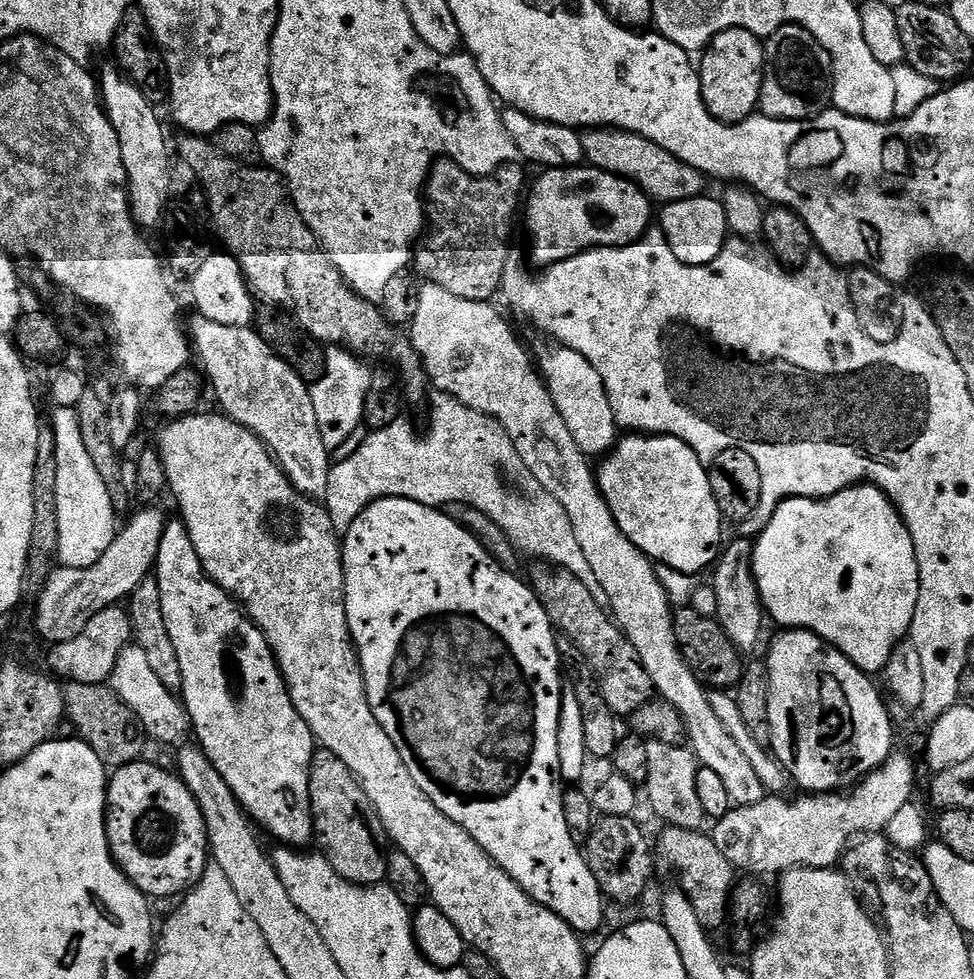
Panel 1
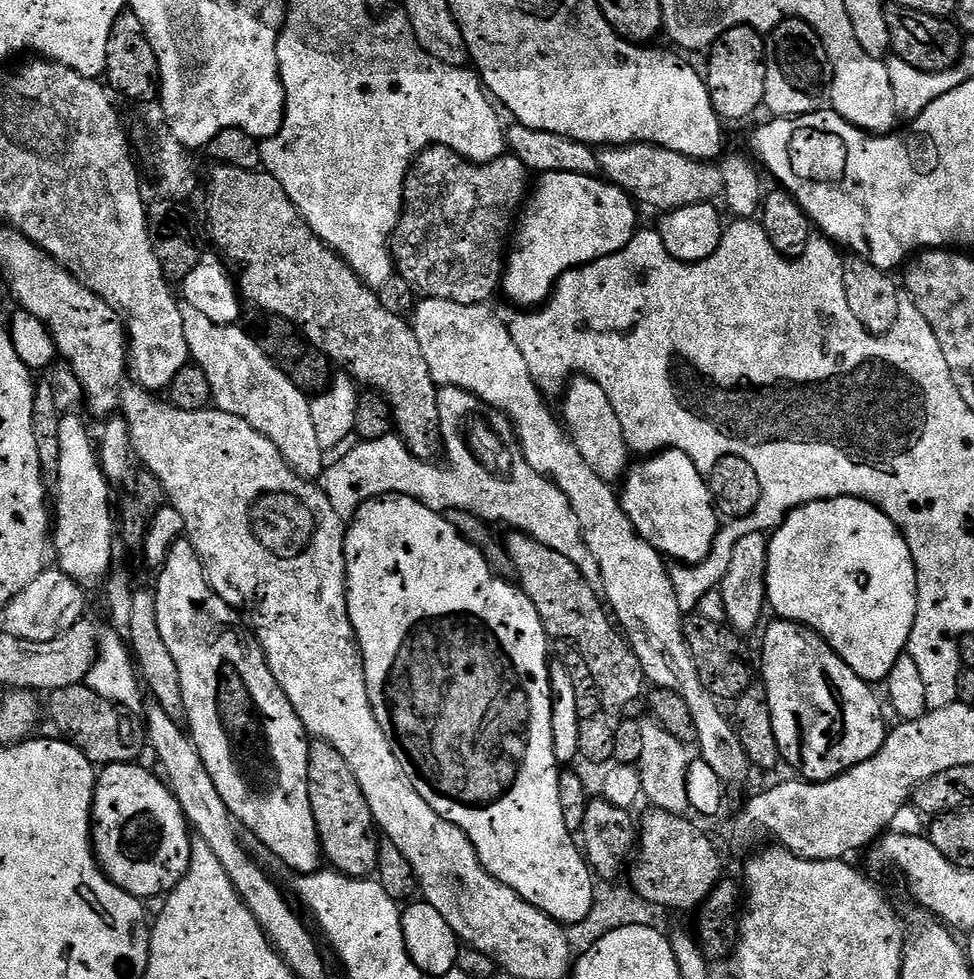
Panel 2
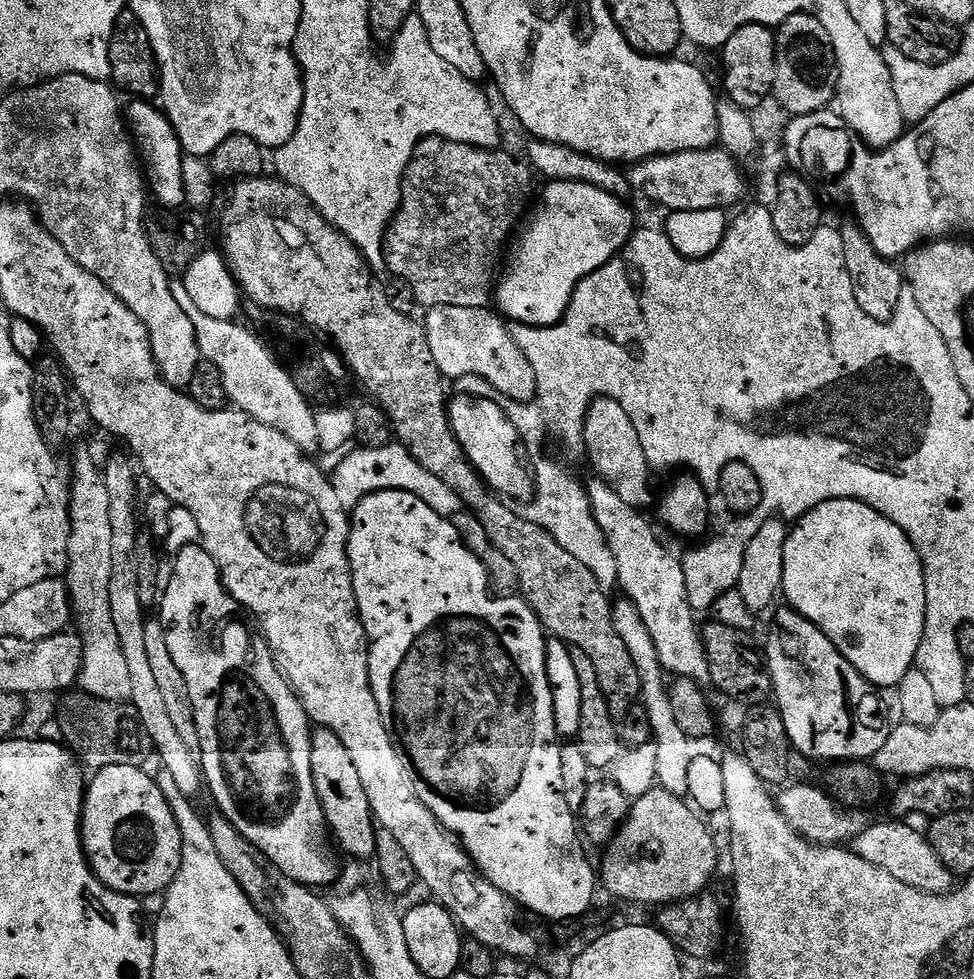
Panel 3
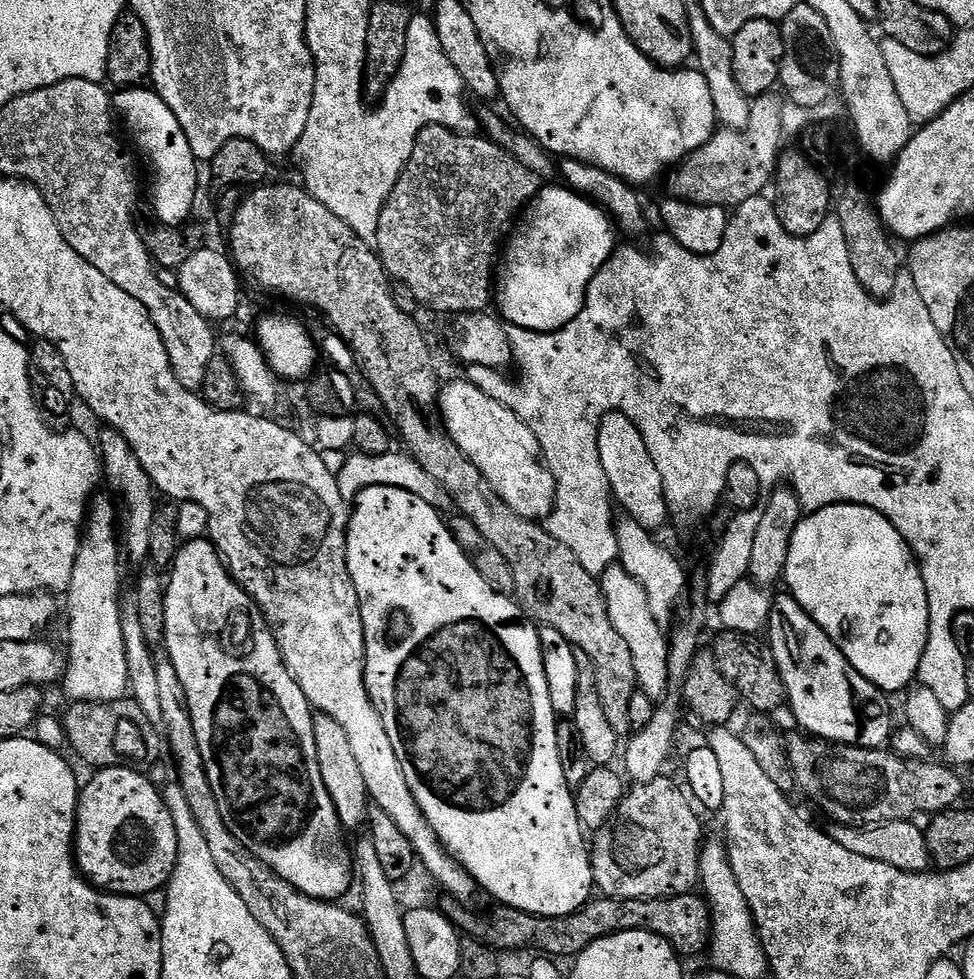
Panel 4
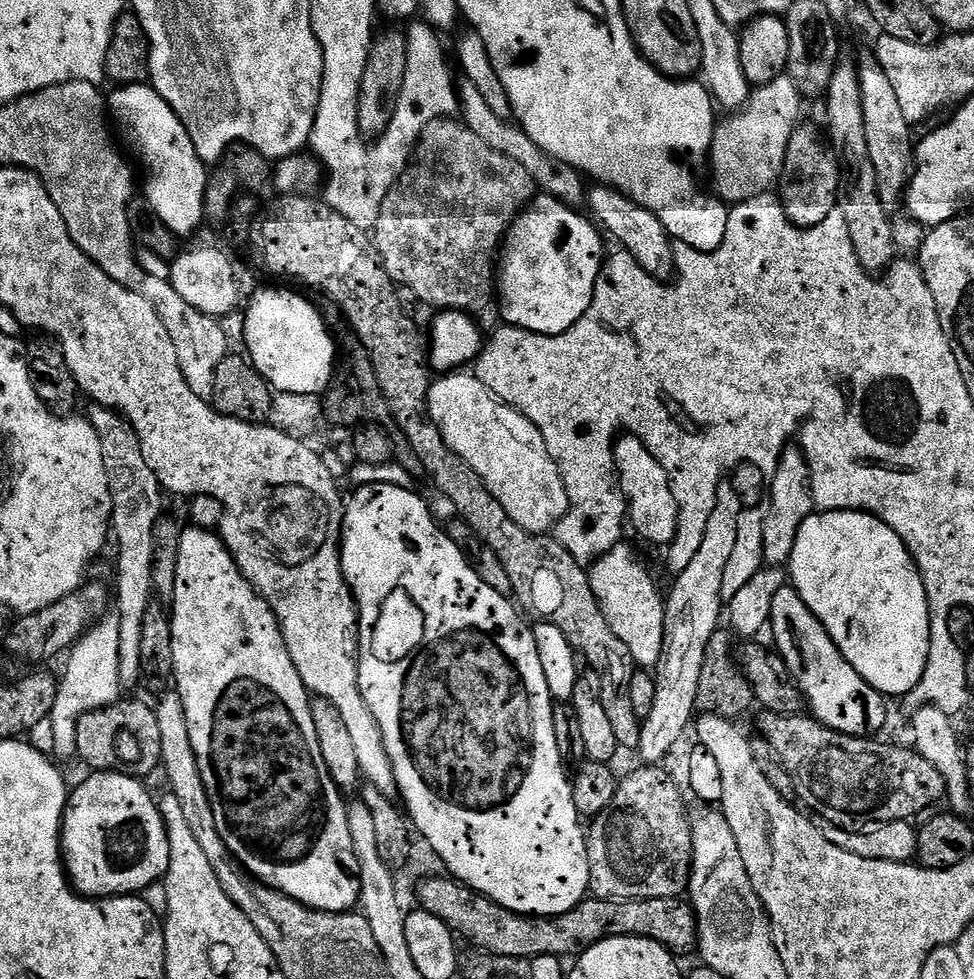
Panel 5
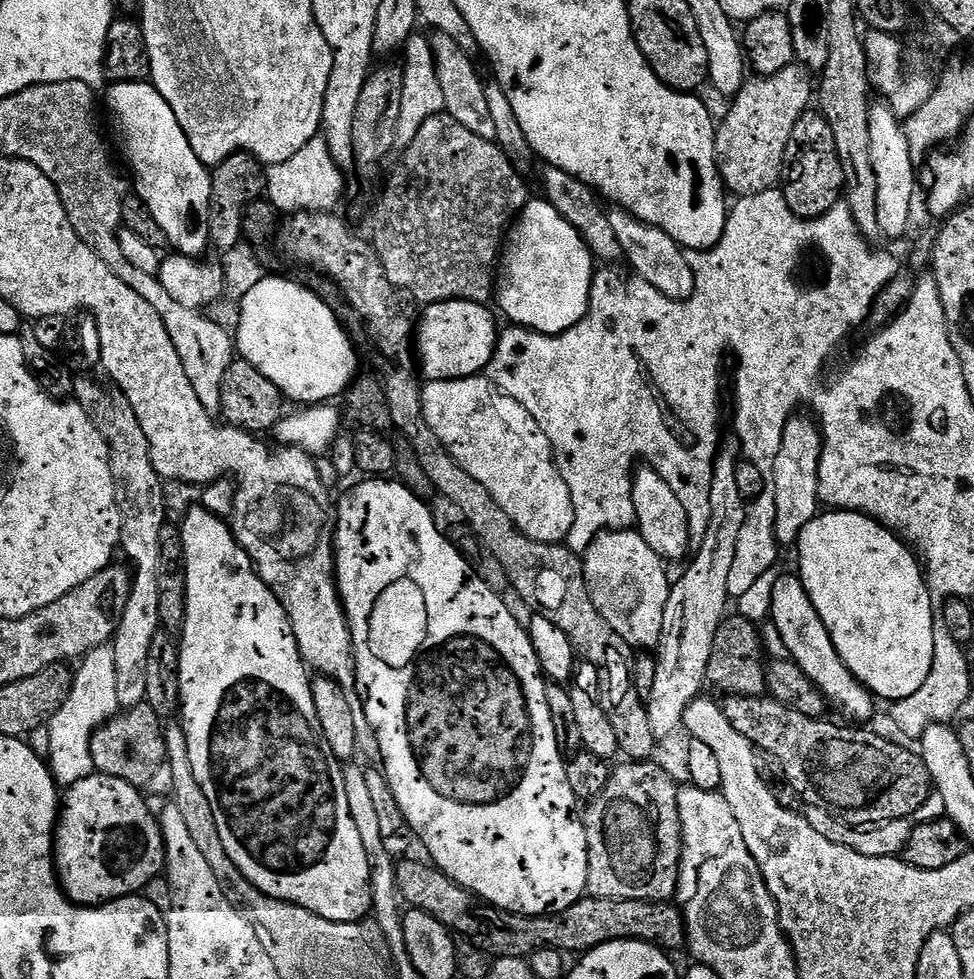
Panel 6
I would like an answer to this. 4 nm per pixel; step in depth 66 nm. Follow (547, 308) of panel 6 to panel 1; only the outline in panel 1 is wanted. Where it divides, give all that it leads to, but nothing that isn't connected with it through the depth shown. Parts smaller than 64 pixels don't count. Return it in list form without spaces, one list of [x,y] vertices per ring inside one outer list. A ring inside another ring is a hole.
[[[565,166],[563,168],[546,168],[539,173],[541,176],[536,181],[531,181],[530,191],[526,196],[526,212],[528,208],[528,236],[532,239],[532,260],[536,266],[547,266],[557,264],[566,258],[574,258],[580,252],[589,252],[592,248],[624,248],[628,244],[633,244],[635,240],[641,239],[649,231],[650,225],[653,223],[654,212],[652,216],[652,208],[654,209],[653,201],[648,199],[644,191],[636,184],[631,184],[630,181],[622,179],[620,176],[615,176],[609,172],[602,171],[601,168],[591,166]]]

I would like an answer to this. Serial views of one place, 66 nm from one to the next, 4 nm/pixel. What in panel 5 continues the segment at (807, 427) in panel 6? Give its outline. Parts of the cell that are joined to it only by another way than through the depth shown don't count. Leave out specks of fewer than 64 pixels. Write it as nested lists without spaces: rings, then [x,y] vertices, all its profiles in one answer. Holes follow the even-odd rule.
[[[788,446],[782,452],[776,472],[770,476],[770,483],[766,488],[762,550],[764,563],[768,566],[784,566],[791,561],[798,530],[802,530],[802,522],[806,522],[806,518],[814,512],[808,464],[804,453],[792,448]]]

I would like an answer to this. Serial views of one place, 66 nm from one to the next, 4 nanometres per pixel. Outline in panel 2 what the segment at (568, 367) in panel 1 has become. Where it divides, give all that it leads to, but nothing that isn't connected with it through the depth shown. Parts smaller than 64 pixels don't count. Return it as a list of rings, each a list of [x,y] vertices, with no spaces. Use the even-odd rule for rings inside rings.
[[[580,374],[567,389],[567,396],[568,409],[565,410],[564,416],[562,412],[562,420],[574,446],[578,446],[582,458],[586,458],[586,463],[594,470],[594,474],[598,474],[598,478],[609,482],[623,481],[630,467],[630,440],[626,435],[625,421],[621,420],[616,412],[616,407],[610,402],[606,390],[602,390],[596,380],[590,380]]]

